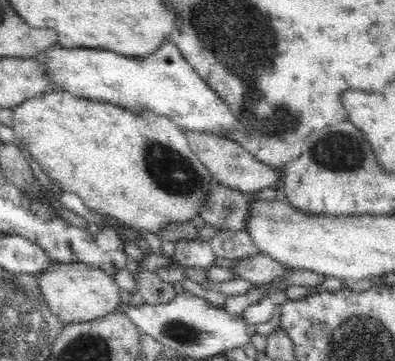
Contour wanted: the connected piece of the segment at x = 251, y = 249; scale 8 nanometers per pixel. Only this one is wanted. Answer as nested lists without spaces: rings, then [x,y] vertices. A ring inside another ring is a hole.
[[[219,229],[212,238],[208,239],[216,257],[229,260],[245,259],[261,254],[257,246],[251,241],[249,234],[243,230]]]

